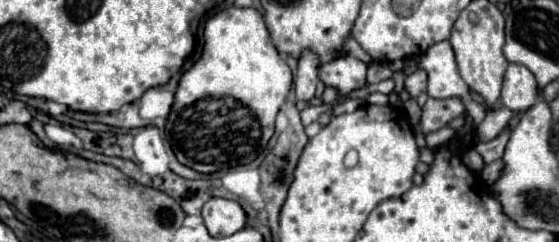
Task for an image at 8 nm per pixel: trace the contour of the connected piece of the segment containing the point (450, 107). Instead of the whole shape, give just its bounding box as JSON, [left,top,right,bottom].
[421,98,465,134]

